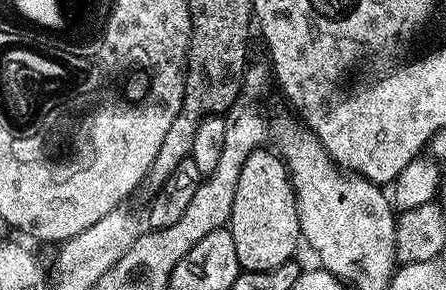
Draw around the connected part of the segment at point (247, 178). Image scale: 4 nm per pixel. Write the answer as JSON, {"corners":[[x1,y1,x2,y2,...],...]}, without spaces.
{"corners":[[268,146,254,149,250,158,242,162,242,174,238,174,238,190,234,190,234,206,232,217,228,219,227,229,234,238,234,250,238,254,238,262,243,271,274,270,297,254,296,247,301,247,300,223,298,222,298,206,296,192,292,189,292,177,288,174,288,165,275,151]]}

